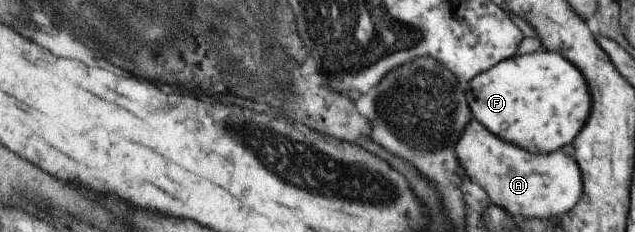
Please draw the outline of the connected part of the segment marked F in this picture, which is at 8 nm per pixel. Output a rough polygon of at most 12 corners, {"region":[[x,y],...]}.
{"region":[[540,47],[465,84],[473,118],[529,153],[570,144],[585,78]]}

